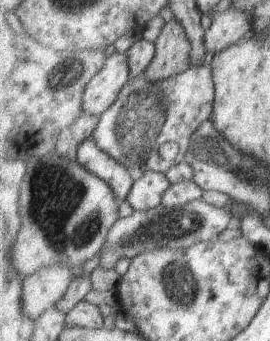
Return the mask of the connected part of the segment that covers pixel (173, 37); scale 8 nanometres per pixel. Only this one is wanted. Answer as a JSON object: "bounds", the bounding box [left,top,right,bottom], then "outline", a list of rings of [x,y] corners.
{"bounds":[145,19,192,82],"outline":[[[172,19],[165,23],[155,44],[155,57],[145,71],[149,81],[163,82],[192,66],[192,40],[179,21]]]}

